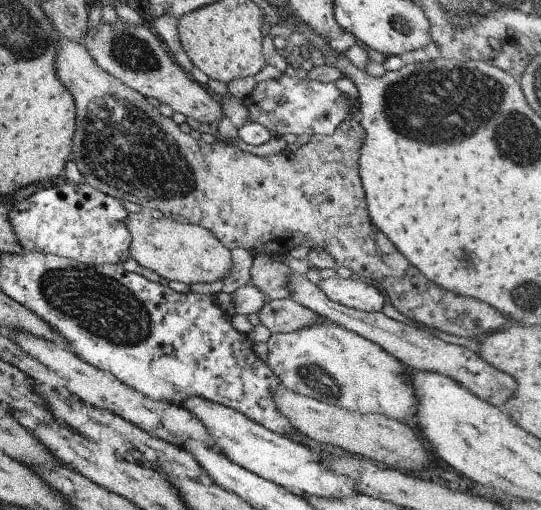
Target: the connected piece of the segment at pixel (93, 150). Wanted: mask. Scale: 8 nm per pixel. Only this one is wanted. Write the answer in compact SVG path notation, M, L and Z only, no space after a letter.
M60 37L57 41L59 50L56 51L54 61L55 73L59 81L67 88L74 101L76 130L72 137L71 159L77 163L77 169L83 176L83 183L90 185L93 189L99 190L101 193L120 199L121 201L131 201L140 204L140 207L147 212L151 209L158 209L163 216L173 221L184 224L197 224L209 230L227 249L231 250L234 247L242 247L252 256L257 254L269 254L274 256L286 255L287 252L295 247L308 247L308 249L321 248L325 253L328 253L336 263L336 267L345 274L357 277L358 279L371 279L375 283L375 287L379 291L385 291L383 295L387 295L389 303L401 315L411 319L414 322L422 323L424 326L443 331L443 333L453 333L457 337L484 337L493 331L501 330L510 324L508 317L504 316L498 309L494 309L488 303L473 299L472 297L460 296L452 291L445 291L442 287L436 286L430 279L427 279L415 266L412 266L397 248L379 231L375 224L369 219L368 211L366 210L366 201L364 191L358 176L358 157L360 147L364 140L364 129L359 122L353 119L345 118L333 130L331 135L322 136L319 134L312 135L307 145L300 148L296 152L291 152L287 147L279 153L268 156L256 156L247 148L241 145L233 145L227 142L212 142L205 144L203 140L195 140L191 135L183 133L179 130L179 126L175 124L171 118L161 114L155 107L151 106L147 100L134 89L127 87L122 81L109 75L103 71L88 54L88 51L83 45L70 42L65 37Z

